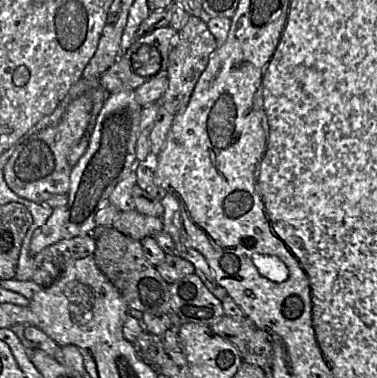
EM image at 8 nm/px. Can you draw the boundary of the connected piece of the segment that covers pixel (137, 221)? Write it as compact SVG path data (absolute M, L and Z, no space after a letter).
M131 210L118 212L112 228L134 240L141 241L162 232L163 222L161 217L148 216Z

